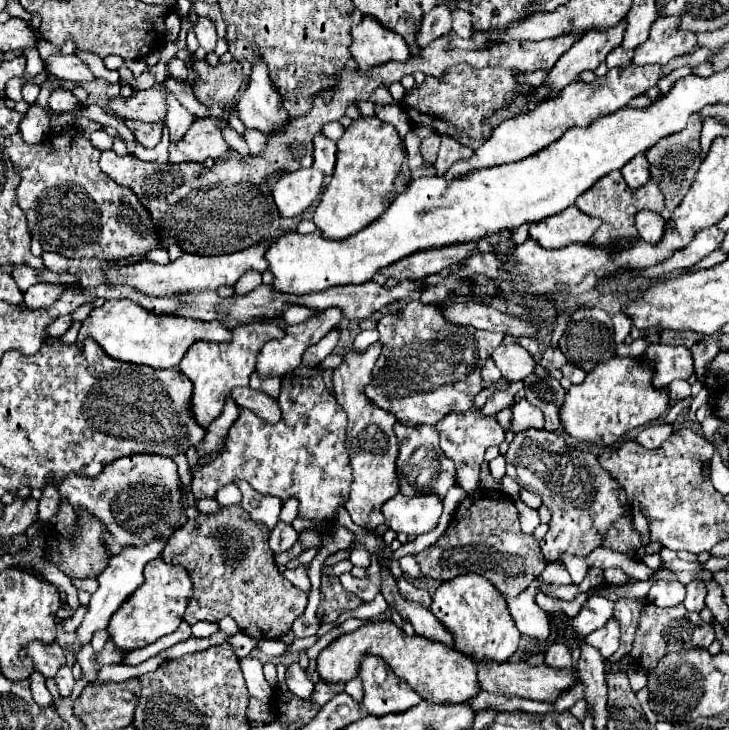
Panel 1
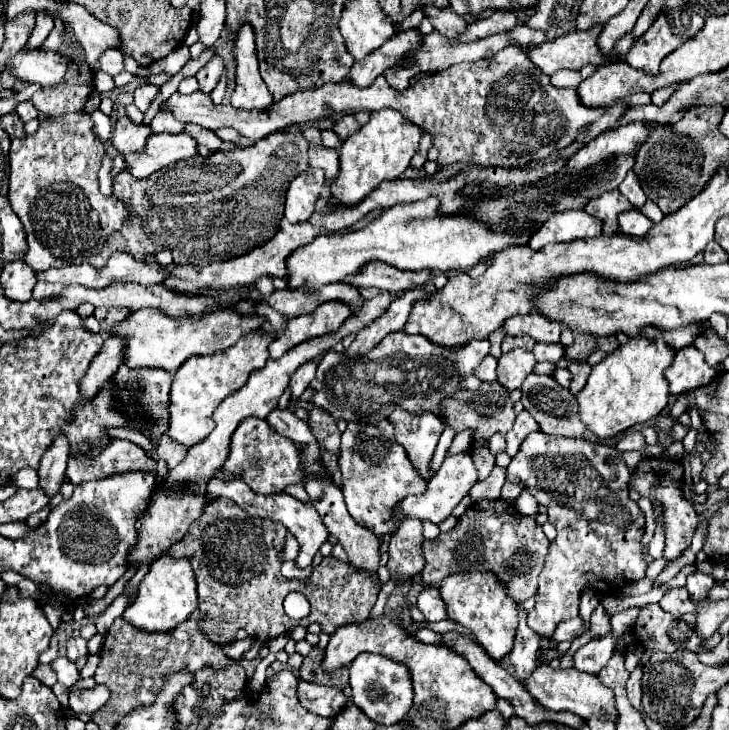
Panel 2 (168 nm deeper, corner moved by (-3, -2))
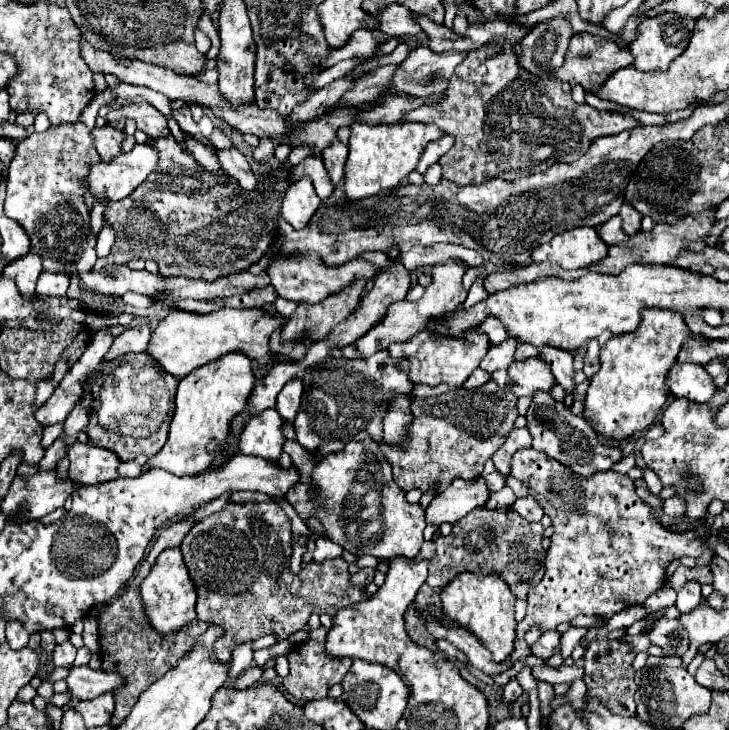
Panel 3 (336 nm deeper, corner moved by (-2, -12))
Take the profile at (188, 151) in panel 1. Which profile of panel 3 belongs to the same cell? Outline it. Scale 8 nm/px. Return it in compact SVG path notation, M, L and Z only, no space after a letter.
M148 142L136 144L130 152L112 160L112 164L96 164L88 174L88 190L92 190L96 198L122 200L148 180L156 164L158 150Z

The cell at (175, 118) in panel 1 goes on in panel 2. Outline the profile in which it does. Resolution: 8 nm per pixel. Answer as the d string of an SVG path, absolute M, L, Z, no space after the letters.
M185 124L185 132L195 138L199 144L207 146L211 152L217 152L221 148L221 138L217 138L211 130L203 128L203 126L197 126L197 124Z

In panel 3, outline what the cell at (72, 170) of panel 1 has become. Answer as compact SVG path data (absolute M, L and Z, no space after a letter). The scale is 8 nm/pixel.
M76 122L76 124L50 126L42 134L34 132L16 146L16 154L12 160L14 162L9 167L6 182L4 214L16 220L26 230L32 242L30 250L42 258L42 268L46 272L64 272L68 276L72 276L74 270L80 274L92 270L96 236L92 234L90 228L90 208L84 204L84 194L86 194L84 180L90 168L100 162L100 156L94 148L94 136L90 128L86 128L82 122Z

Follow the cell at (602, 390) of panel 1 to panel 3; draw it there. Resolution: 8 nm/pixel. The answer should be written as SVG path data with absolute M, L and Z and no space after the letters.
M648 308L640 328L612 336L600 350L600 370L590 378L584 400L584 420L606 440L622 440L648 430L668 398L666 376L678 360L678 352L690 330L680 312Z

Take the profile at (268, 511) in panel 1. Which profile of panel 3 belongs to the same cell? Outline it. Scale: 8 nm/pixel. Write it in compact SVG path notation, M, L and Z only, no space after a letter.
M320 536L316 540L316 548L314 548L314 562L322 562L326 558L336 558L342 554L342 548L338 544L334 544L332 540Z

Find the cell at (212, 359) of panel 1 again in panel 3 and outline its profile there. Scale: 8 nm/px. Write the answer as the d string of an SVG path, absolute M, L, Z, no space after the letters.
M230 352L212 364L192 370L178 382L176 390L176 410L170 422L170 434L164 448L154 454L144 470L164 468L172 474L200 474L204 468L212 466L212 456L206 446L212 438L224 440L232 418L244 408L246 398L254 386L254 368L252 360L242 352Z

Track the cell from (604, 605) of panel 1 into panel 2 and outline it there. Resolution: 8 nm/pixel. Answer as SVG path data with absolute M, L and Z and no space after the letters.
M571 618L571 620L565 620L561 622L561 626L557 626L557 630L553 632L551 640L553 642L565 642L565 640L575 640L577 636L581 636L581 630L583 630L583 622L581 618Z

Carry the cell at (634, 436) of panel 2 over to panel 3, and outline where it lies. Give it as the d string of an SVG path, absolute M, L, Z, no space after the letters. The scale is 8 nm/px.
M534 392L530 408L526 412L526 420L526 428L532 434L532 446L540 452L546 452L550 458L562 462L564 466L572 468L580 476L590 476L598 470L610 470L624 456L618 446L608 446L606 442L600 442L596 432L592 432L592 428L582 416L572 414L564 402L554 400L548 392Z

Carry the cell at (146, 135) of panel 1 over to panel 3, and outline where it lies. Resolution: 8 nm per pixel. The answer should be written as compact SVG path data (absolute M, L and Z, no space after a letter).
M106 124L104 128L94 128L92 130L94 140L96 140L96 150L100 152L102 162L112 162L116 156L120 156L122 150L122 142L124 142L124 132Z

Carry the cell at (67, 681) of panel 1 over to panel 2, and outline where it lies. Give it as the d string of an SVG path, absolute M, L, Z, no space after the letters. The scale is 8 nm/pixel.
M97 684L93 690L77 690L69 694L69 708L75 714L93 714L99 708L103 708L109 700L109 688L103 684Z

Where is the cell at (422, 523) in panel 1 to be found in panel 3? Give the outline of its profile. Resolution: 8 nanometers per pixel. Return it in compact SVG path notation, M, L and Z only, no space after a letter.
M484 478L476 480L452 480L452 484L434 496L430 506L426 508L426 522L428 524L444 524L444 522L458 522L470 510L482 506L490 496L490 490Z

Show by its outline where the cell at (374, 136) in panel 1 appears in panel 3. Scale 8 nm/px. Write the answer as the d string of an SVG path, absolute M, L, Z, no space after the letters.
M396 122L378 126L352 124L350 128L352 134L348 142L348 160L344 166L344 196L348 200L370 198L396 188L416 168L420 154L426 150L426 144L442 136L438 128L416 122Z

